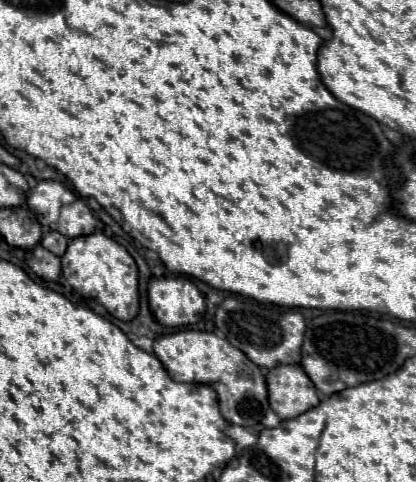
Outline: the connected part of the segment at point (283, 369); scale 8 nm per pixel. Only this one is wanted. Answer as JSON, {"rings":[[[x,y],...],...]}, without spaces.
{"rings":[[[299,364],[277,366],[269,370],[267,388],[269,388],[269,404],[281,420],[295,418],[297,414],[311,410],[319,402],[313,382]]]}

